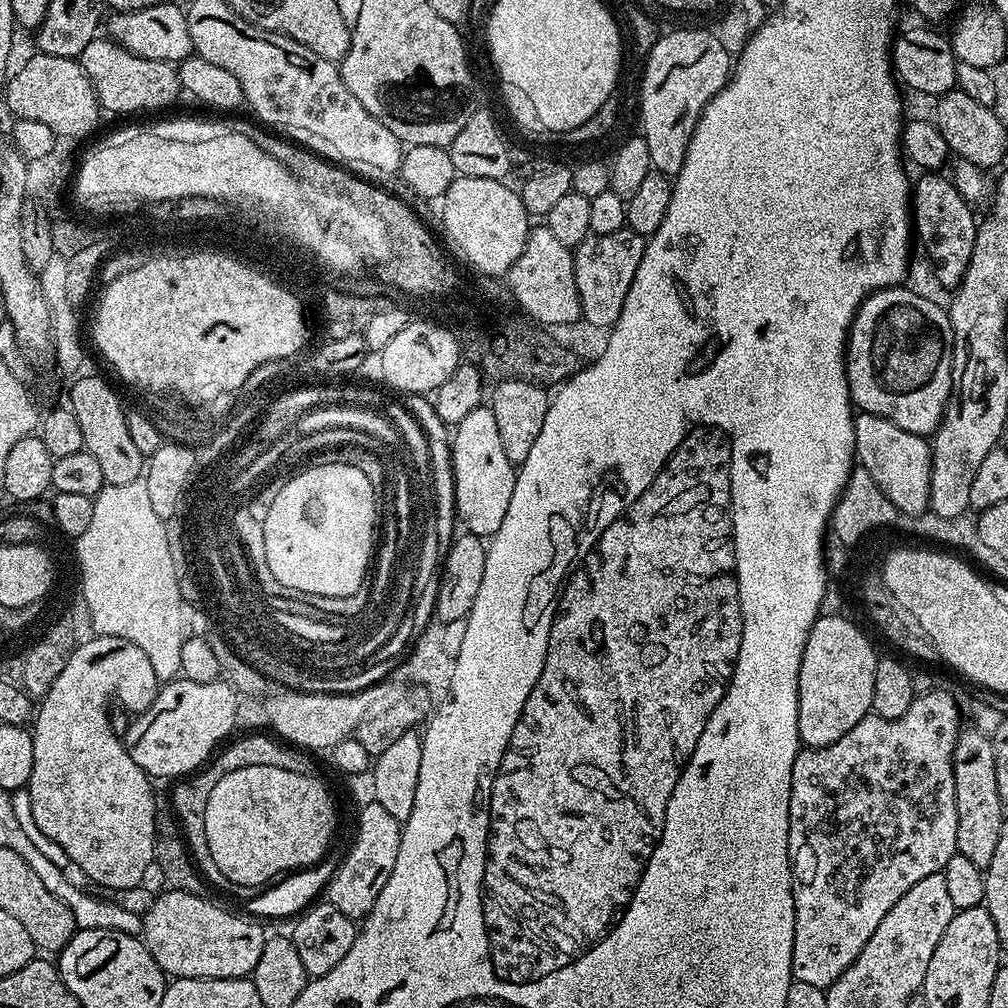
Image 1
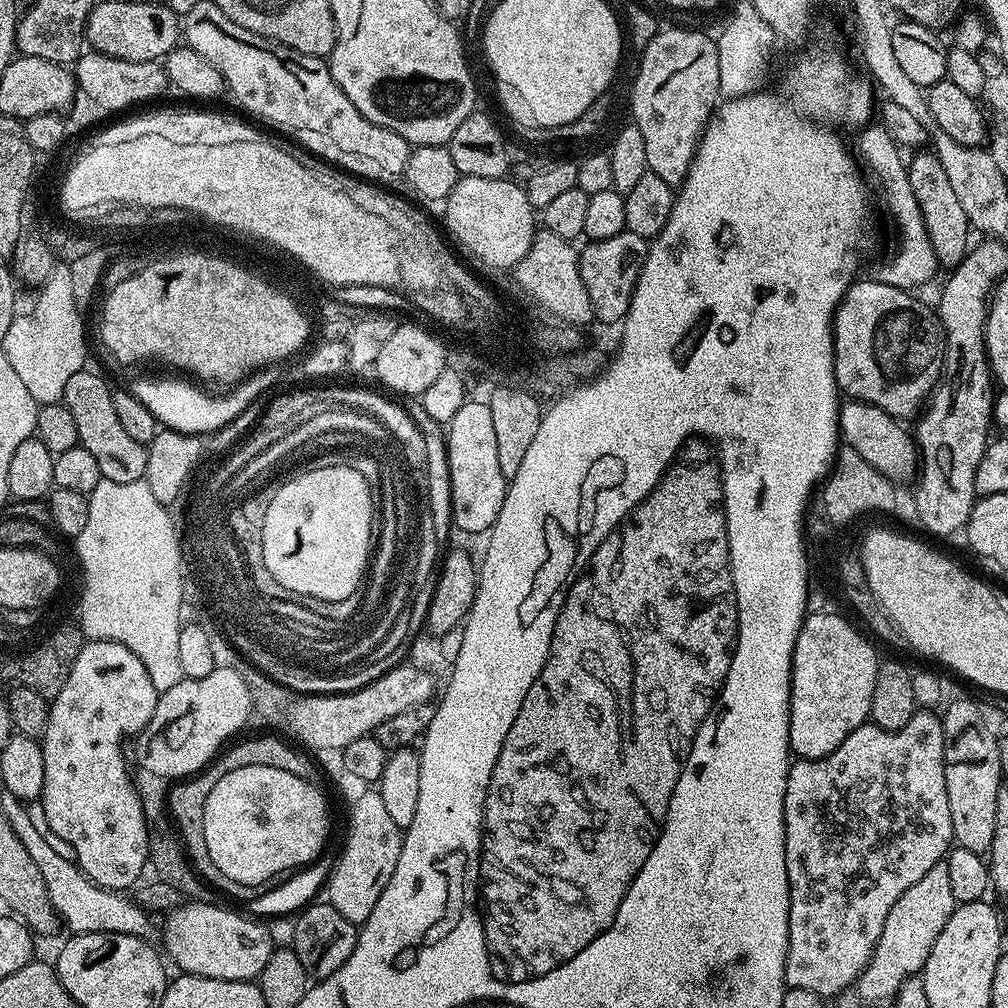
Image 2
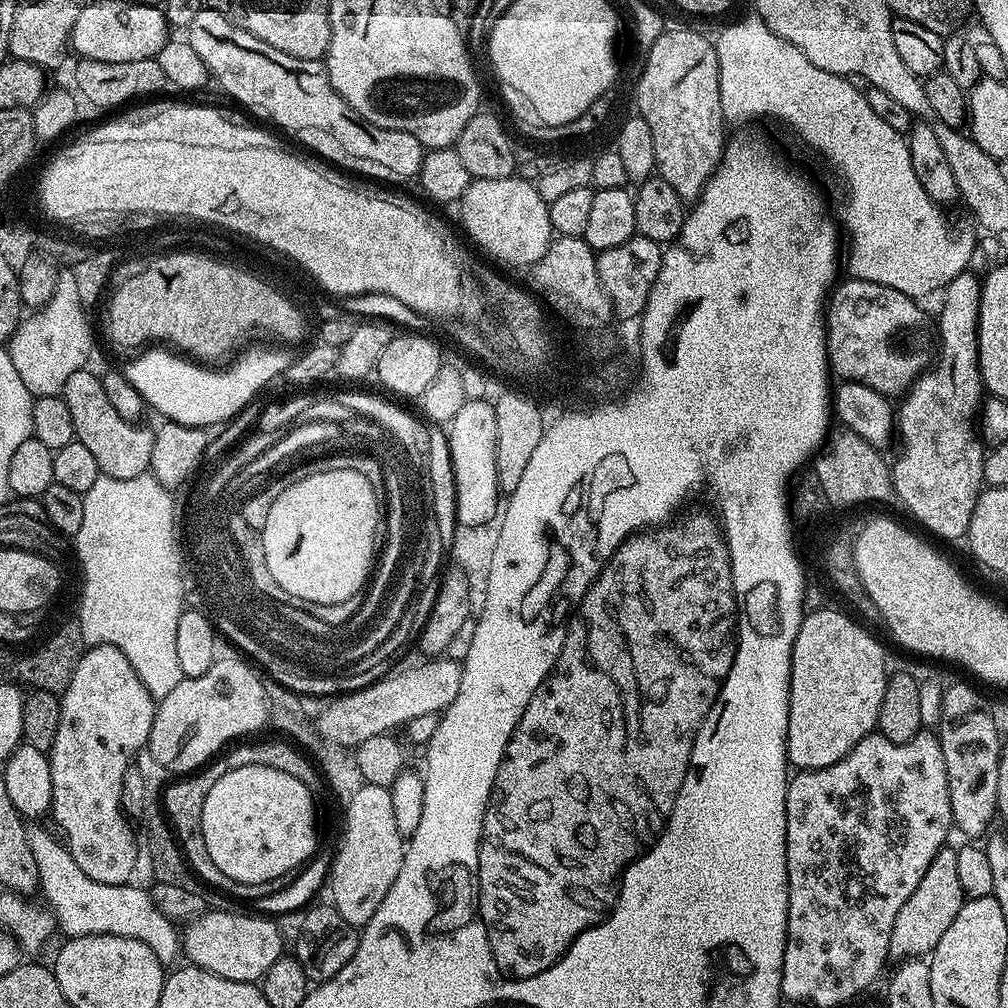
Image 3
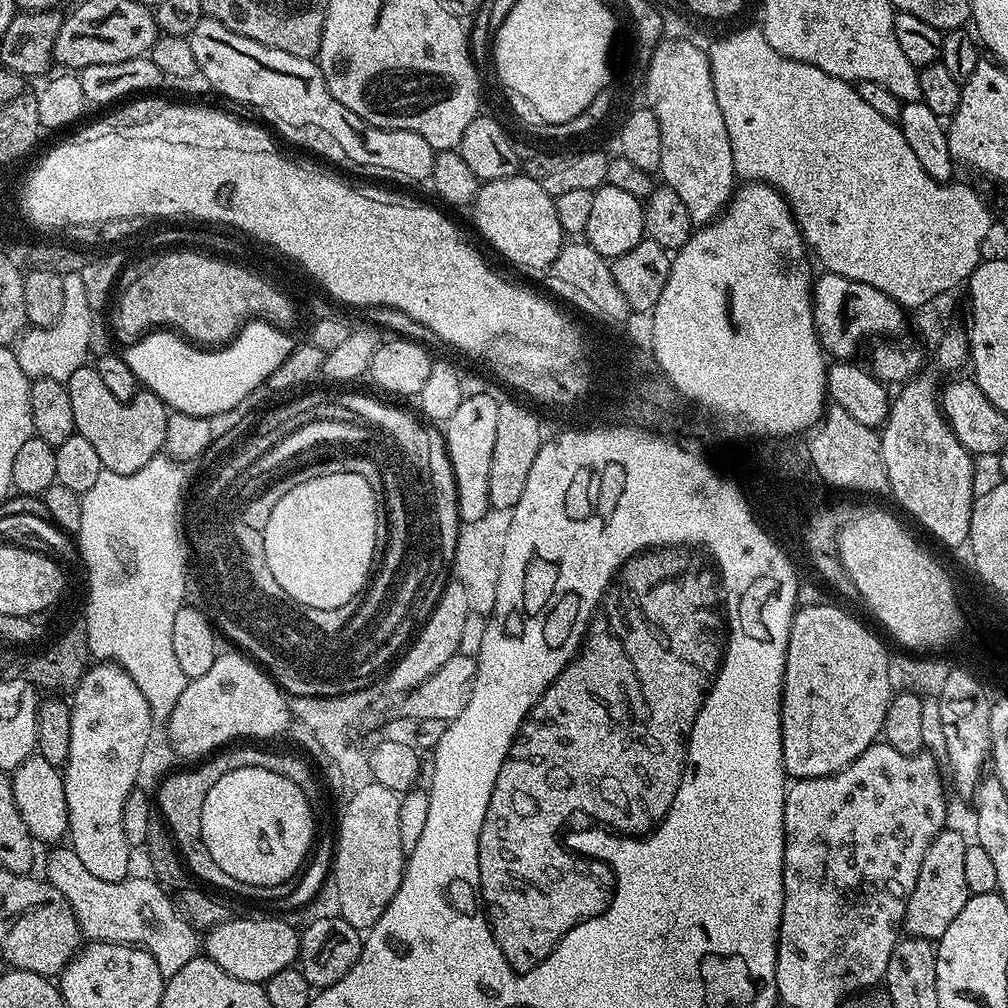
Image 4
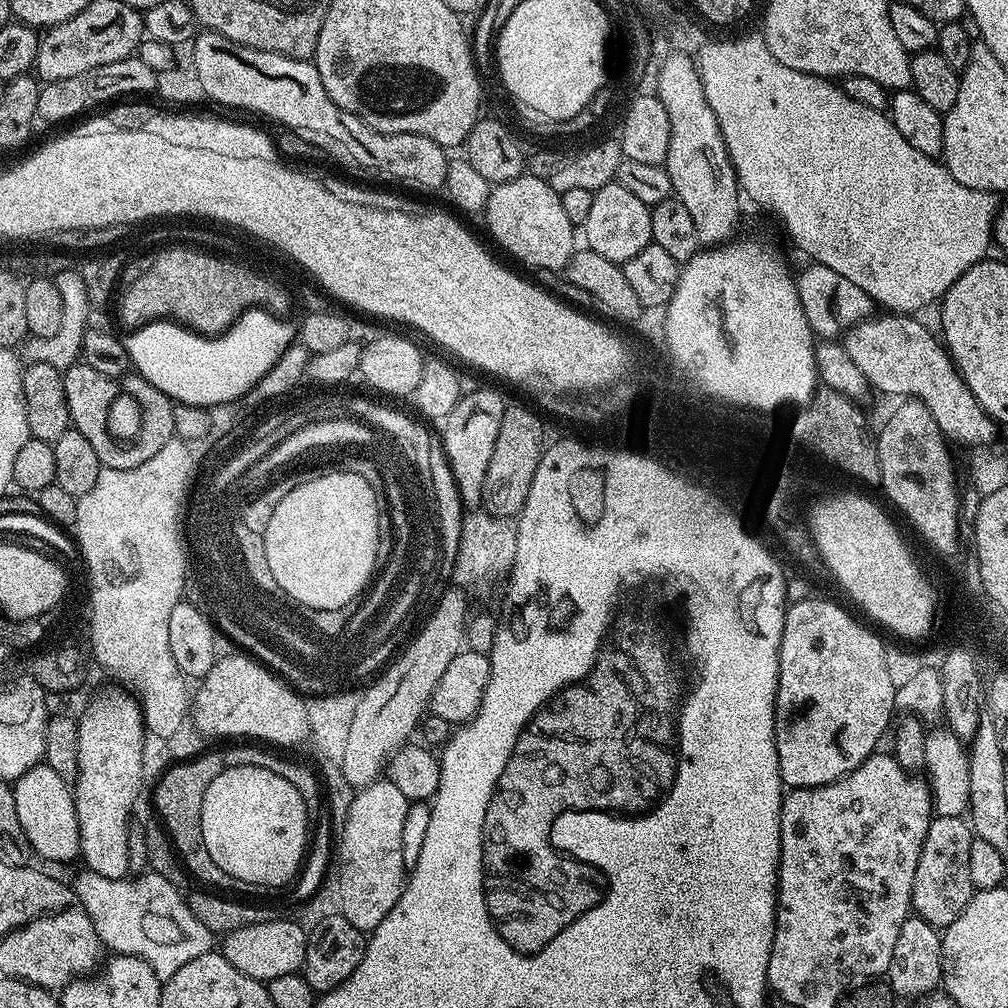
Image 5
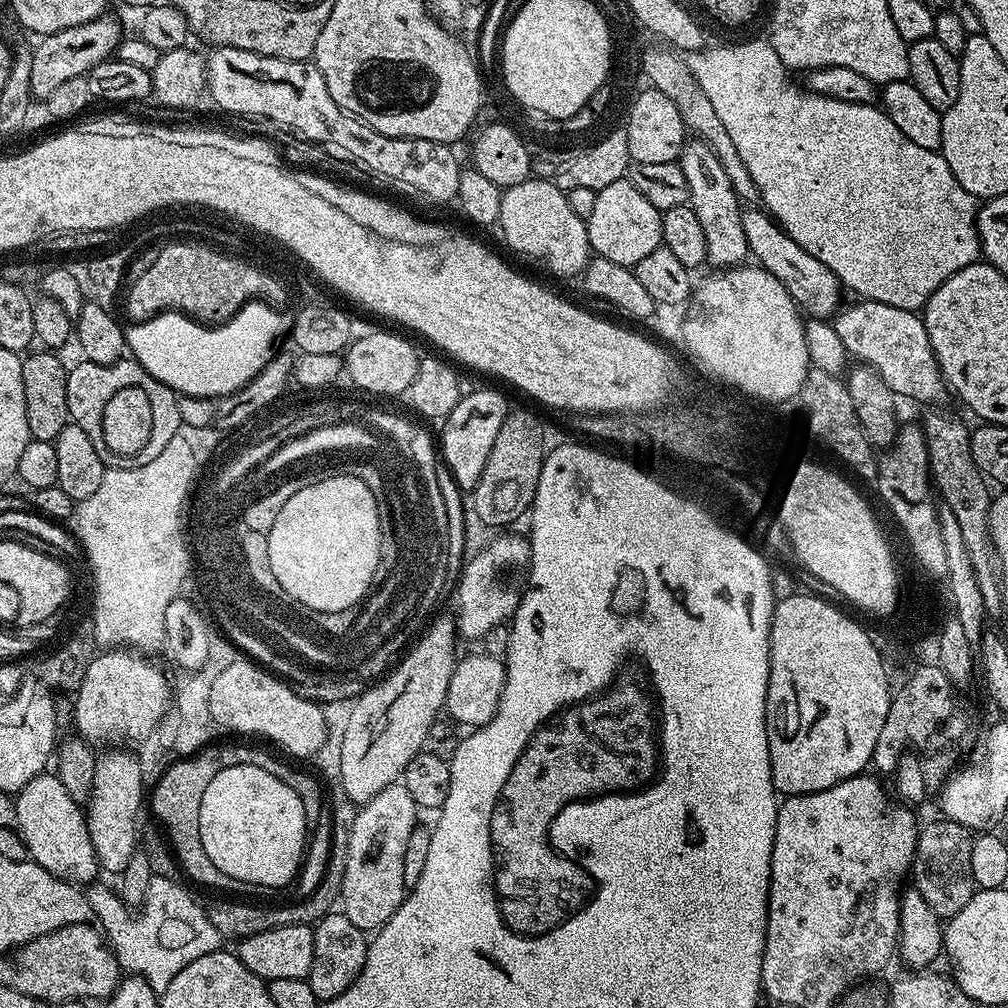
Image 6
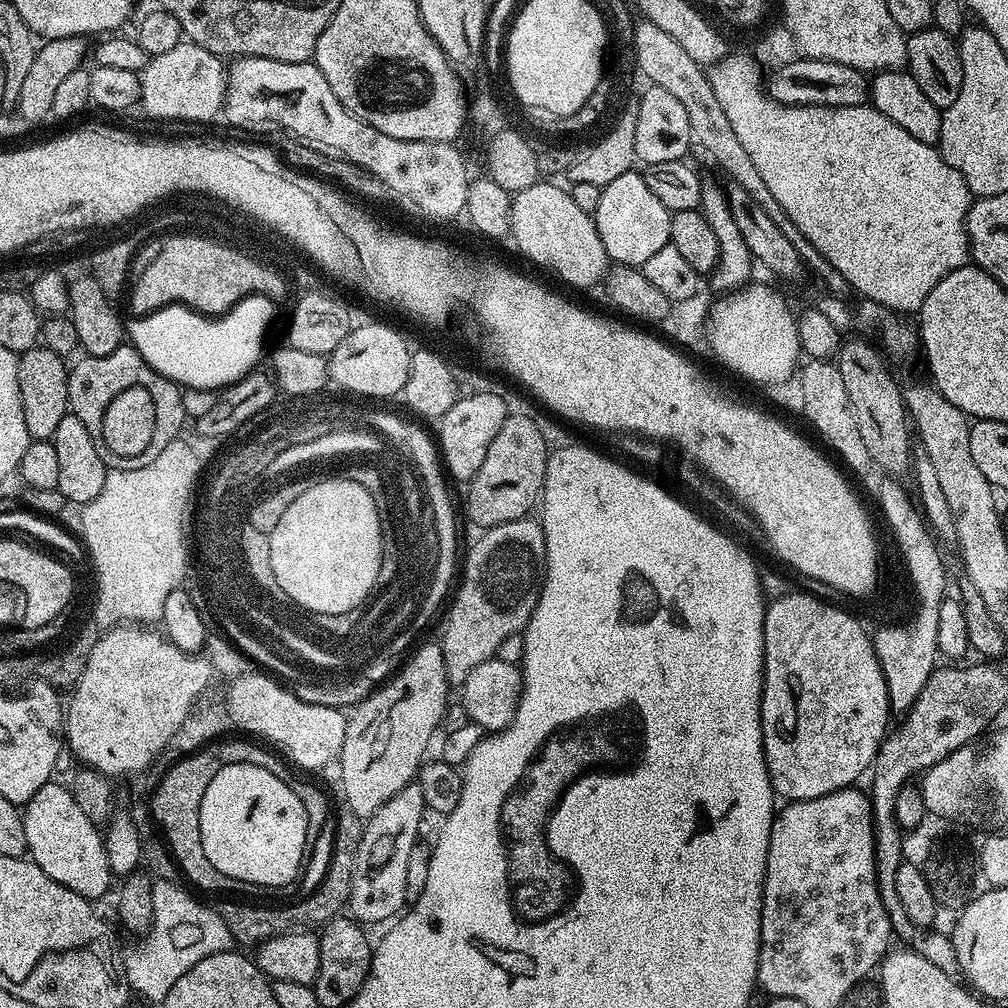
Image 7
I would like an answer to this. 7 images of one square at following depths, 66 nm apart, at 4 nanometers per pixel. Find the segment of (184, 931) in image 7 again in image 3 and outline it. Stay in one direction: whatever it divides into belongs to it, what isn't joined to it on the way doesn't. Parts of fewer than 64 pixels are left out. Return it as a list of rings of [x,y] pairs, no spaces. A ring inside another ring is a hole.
[[[32,826],[28,829],[30,850],[34,850],[34,862],[38,862],[39,891],[44,892],[43,899],[52,909],[59,931],[65,932],[63,935],[68,938],[121,936],[141,940],[150,946],[150,950],[154,950],[161,964],[175,965],[176,955],[179,957],[182,952],[182,936],[173,920],[158,910],[152,901],[151,891],[147,887],[135,888],[132,882],[100,884],[94,878],[82,874],[82,866],[74,862],[67,847],[57,840],[44,828]]]

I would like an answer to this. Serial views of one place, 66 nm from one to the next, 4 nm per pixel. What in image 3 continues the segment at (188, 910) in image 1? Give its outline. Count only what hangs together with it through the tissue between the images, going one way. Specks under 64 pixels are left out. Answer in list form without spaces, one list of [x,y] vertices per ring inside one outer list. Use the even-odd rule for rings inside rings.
[[[208,910],[204,915],[198,917],[196,920],[191,921],[191,923],[189,923],[182,932],[182,952],[185,957],[188,955],[187,963],[197,968],[205,968],[206,970],[210,970],[222,978],[230,978],[234,982],[246,982],[247,984],[251,984],[253,982],[263,981],[266,970],[270,970],[270,966],[274,966],[274,962],[278,962],[278,958],[282,955],[285,955],[286,948],[284,948],[284,936],[282,933],[280,933],[279,926],[275,924],[277,921],[269,918],[267,915],[253,915],[254,916],[243,916],[243,914],[240,912],[213,912],[213,910]]]

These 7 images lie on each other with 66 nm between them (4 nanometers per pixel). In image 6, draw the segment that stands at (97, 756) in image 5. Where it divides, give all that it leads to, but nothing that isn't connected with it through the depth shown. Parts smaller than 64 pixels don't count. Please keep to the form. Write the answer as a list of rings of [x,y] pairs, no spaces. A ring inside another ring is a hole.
[[[108,750],[103,757],[102,755],[96,761],[96,769],[94,770],[94,784],[92,797],[86,803],[86,815],[88,817],[88,829],[90,830],[90,842],[94,842],[94,854],[98,858],[101,869],[106,873],[113,872],[113,874],[119,874],[126,870],[126,866],[130,866],[130,854],[134,854],[138,850],[138,828],[136,832],[136,819],[140,816],[140,803],[145,803],[146,800],[146,781],[144,774],[140,772],[140,761],[135,755],[132,756],[128,752],[112,752],[116,750]]]

